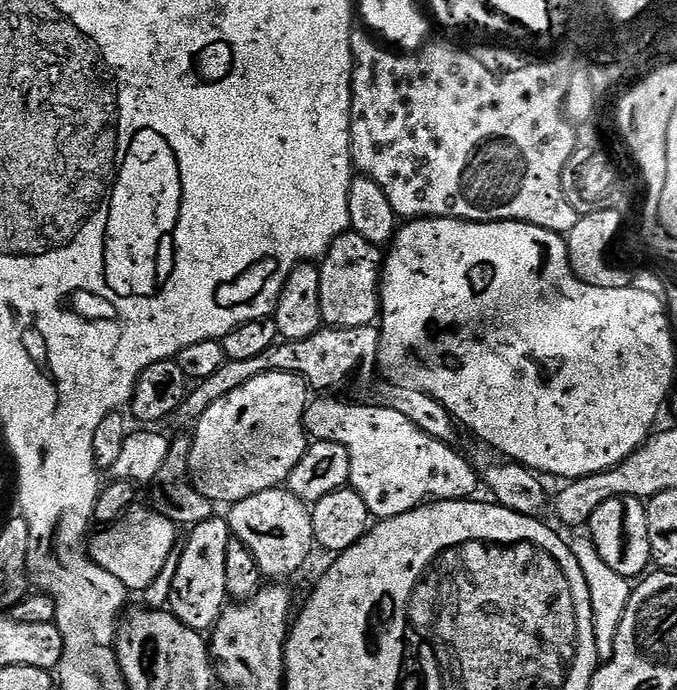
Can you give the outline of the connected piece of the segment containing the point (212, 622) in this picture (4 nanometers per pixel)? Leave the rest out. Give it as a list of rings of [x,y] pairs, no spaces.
[[[213,518],[191,525],[188,541],[179,549],[180,561],[172,576],[172,589],[168,592],[168,604],[172,615],[195,632],[204,634],[216,627],[218,618],[229,603],[226,586],[226,550],[230,539],[227,519]]]

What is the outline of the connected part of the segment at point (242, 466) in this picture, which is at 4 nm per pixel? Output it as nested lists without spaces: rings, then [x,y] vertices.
[[[267,372],[250,378],[250,382],[238,386],[238,390],[230,390],[226,398],[218,398],[218,402],[214,402],[214,406],[210,406],[206,414],[202,414],[202,418],[196,421],[194,431],[196,448],[200,451],[200,464],[215,491],[220,491],[228,502],[250,498],[250,494],[283,485],[290,470],[298,466],[310,443],[308,428],[304,425],[304,419],[308,416],[308,392],[310,385],[301,376]]]

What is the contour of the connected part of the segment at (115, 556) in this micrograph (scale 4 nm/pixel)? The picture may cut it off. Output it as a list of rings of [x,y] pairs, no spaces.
[[[152,508],[146,509],[145,512],[135,512],[109,523],[112,525],[101,534],[97,546],[96,543],[94,546],[96,563],[110,570],[110,574],[114,574],[114,578],[118,578],[118,582],[122,582],[122,586],[132,594],[150,587],[159,578],[160,571],[168,564],[172,547],[173,552],[177,547],[177,525],[171,515],[163,516]]]

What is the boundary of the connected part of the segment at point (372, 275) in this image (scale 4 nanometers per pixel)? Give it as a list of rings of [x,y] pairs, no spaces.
[[[354,231],[336,236],[328,248],[328,253],[319,261],[320,281],[318,282],[318,302],[320,319],[329,328],[367,328],[377,323],[380,314],[380,274],[382,271],[382,252]]]

